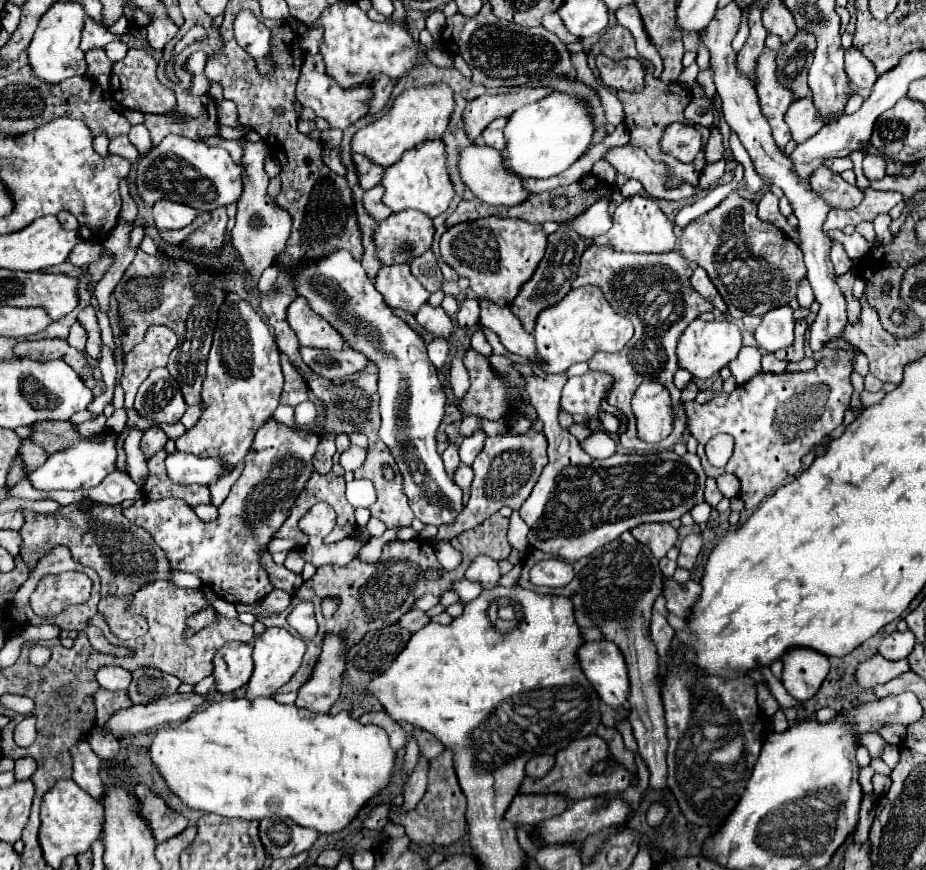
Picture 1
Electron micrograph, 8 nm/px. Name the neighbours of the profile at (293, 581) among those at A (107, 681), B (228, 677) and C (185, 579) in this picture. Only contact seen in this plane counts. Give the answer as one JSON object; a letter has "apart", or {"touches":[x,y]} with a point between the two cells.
{"A":"apart","B":"apart","C":"apart"}

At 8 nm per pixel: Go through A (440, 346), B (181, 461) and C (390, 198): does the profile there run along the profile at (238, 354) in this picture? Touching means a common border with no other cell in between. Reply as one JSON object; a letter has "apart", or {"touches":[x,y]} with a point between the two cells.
{"A":"apart","B":{"touches":[204,458]},"C":"apart"}

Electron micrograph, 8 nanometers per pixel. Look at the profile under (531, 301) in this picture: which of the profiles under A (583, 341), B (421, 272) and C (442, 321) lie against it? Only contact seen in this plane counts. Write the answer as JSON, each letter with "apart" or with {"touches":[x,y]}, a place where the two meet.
{"A":{"touches":[548,308]},"B":"apart","C":"apart"}

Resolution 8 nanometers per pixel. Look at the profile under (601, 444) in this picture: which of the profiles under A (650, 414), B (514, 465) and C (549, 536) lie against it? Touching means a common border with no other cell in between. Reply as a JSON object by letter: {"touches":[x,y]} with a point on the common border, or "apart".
{"A":"apart","B":"apart","C":{"touches":[593,457]}}

